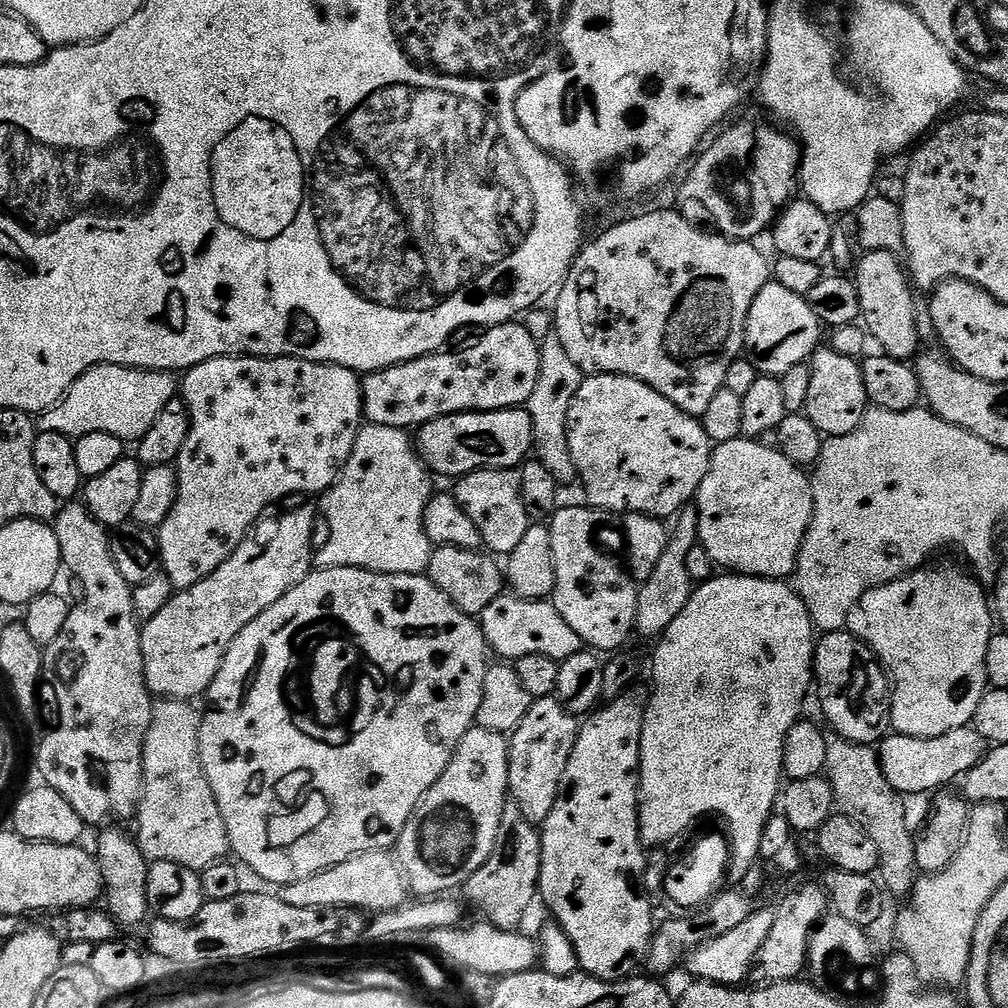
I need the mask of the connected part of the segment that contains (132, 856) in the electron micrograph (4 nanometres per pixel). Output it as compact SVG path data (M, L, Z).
M108 826L101 831L105 832L96 840L94 855L104 883L102 896L105 901L108 899L108 904L106 903L108 915L116 921L121 929L136 928L140 923L143 925L150 916L148 895L146 894L150 862L142 854L139 843L129 833L128 837L120 828L123 827Z

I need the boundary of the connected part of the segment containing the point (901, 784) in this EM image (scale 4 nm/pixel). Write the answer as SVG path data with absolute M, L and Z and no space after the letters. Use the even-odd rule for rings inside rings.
M971 726L950 730L950 734L942 734L938 738L910 738L899 734L889 734L879 745L880 765L886 774L886 782L894 786L894 790L911 798L919 792L935 793L949 787L951 780L959 781L990 750L990 745Z

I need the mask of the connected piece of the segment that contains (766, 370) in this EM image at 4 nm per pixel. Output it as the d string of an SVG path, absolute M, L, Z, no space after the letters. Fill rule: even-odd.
M770 282L758 290L758 298L754 298L746 318L744 346L747 359L752 361L759 375L782 378L821 347L820 330L821 320L815 316L805 297L794 294L794 290L788 290L786 286Z

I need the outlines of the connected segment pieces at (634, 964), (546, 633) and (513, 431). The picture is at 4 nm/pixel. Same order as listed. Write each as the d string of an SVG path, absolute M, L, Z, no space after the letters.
M629 687L628 691L622 693L618 698L614 698L607 701L603 706L597 707L579 725L576 733L576 745L570 754L570 762L566 762L566 774L562 774L560 793L554 802L554 810L550 810L550 814L545 818L540 828L542 866L540 867L539 899L542 904L544 900L545 906L552 911L551 919L559 924L566 934L566 938L570 938L570 942L574 946L574 954L580 963L580 968L589 976L597 976L600 980L611 980L613 982L629 979L641 971L642 965L647 961L648 952L652 949L654 935L652 904L648 901L647 894L639 888L639 884L644 880L644 871L648 868L648 860L644 857L646 845L640 838L640 747L642 746L642 726L646 718L650 692L647 687L636 687Z
M502 594L480 613L478 623L489 649L508 662L518 662L527 656L545 656L559 662L582 650L578 634L547 599L524 600L515 594Z
M521 406L493 412L459 412L434 418L419 425L414 447L429 473L437 477L459 478L483 468L515 469L523 465L533 451L531 416L527 407Z

